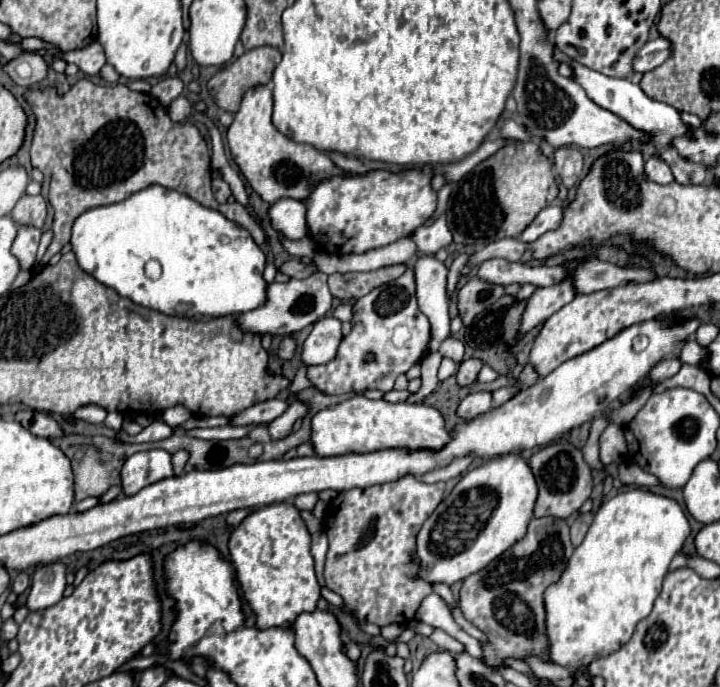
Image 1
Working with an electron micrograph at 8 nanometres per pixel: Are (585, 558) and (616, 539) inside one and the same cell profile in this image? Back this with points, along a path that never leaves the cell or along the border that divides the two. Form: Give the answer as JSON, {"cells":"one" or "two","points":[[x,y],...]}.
{"cells":"one","points":[[602,552]]}

